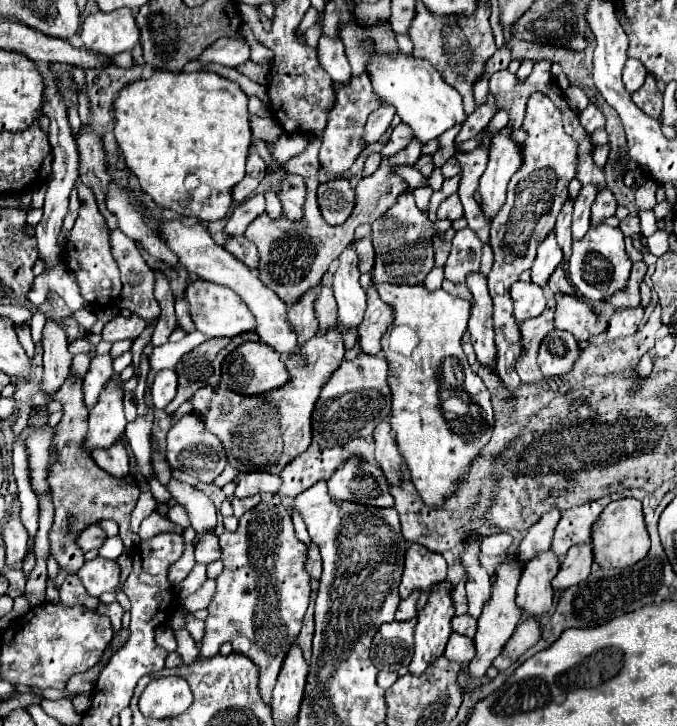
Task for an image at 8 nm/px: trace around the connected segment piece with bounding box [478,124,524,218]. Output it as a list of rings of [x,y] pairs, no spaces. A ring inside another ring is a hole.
[[[504,126],[498,134],[492,136],[488,166],[480,178],[478,192],[482,196],[482,212],[486,218],[494,218],[498,208],[506,200],[508,180],[520,170],[524,156],[522,144],[512,138],[512,126]]]

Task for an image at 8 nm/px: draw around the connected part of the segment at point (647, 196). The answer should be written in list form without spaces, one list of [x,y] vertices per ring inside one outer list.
[[[648,180],[646,184],[642,184],[642,186],[636,188],[636,206],[640,210],[652,210],[656,206],[656,196],[654,196],[656,188],[658,186],[652,180]]]

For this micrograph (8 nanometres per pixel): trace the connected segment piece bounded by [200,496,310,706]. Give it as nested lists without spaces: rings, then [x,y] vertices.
[[[272,496],[270,500],[252,508],[250,512],[244,512],[242,518],[238,520],[236,532],[224,532],[220,536],[220,550],[222,550],[220,560],[224,562],[224,572],[216,580],[216,592],[208,606],[206,632],[202,638],[200,656],[214,656],[218,654],[224,642],[230,642],[234,652],[248,656],[260,668],[258,690],[264,704],[270,706],[272,688],[280,664],[302,628],[302,618],[306,614],[308,600],[310,600],[310,576],[306,576],[302,568],[302,560],[306,560],[306,544],[296,538],[290,510],[280,502],[278,496]]]

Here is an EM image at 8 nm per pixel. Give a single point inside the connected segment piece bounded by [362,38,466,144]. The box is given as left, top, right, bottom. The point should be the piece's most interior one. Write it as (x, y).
(412, 85)

